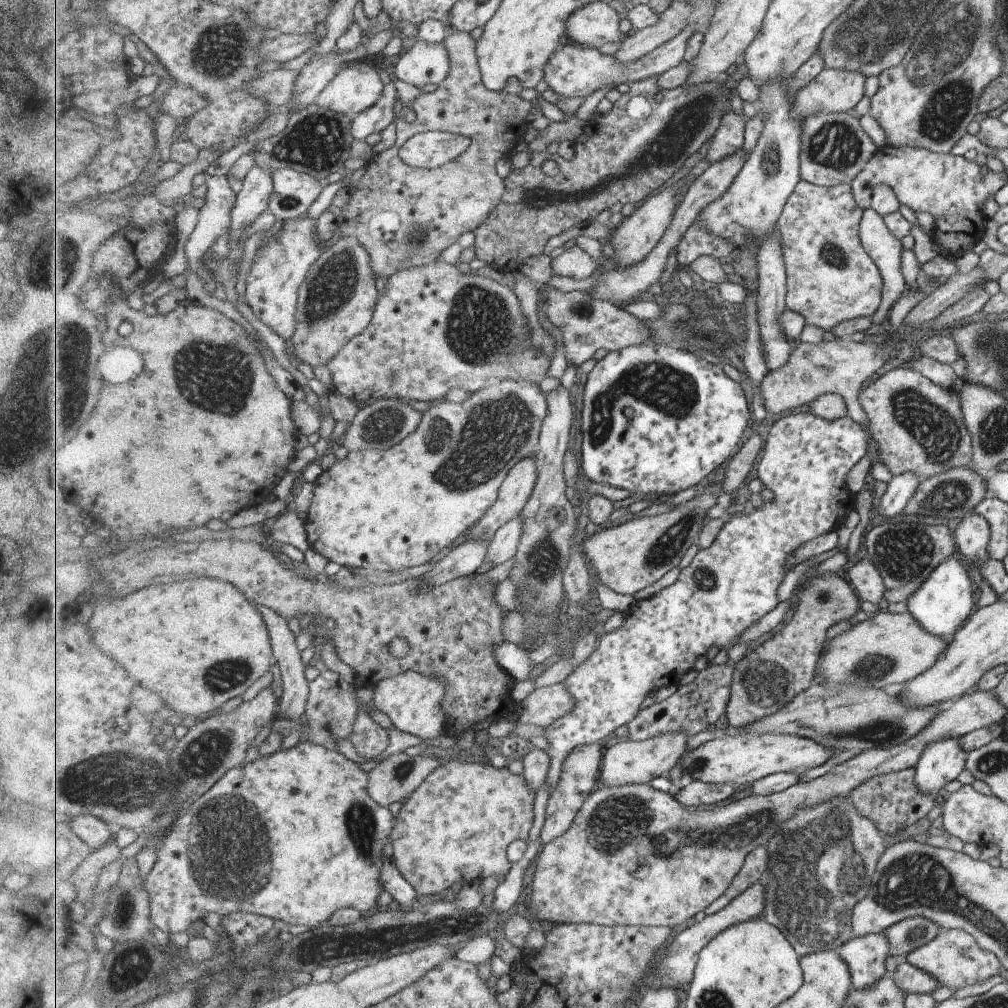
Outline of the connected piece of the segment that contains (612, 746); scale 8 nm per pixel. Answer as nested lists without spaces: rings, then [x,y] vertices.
[[[668,733],[647,741],[614,739],[608,743],[600,780],[605,786],[624,786],[624,784],[648,785],[656,778],[669,776],[680,758],[686,754],[688,736],[686,733]]]

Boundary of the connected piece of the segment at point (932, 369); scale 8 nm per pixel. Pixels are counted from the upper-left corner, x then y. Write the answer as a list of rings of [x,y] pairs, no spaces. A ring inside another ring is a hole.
[[[926,355],[921,358],[910,359],[910,368],[923,374],[935,384],[943,386],[945,389],[953,388],[954,393],[959,395],[964,380],[957,377],[950,365],[938,362]],[[913,362],[913,364],[911,364]]]

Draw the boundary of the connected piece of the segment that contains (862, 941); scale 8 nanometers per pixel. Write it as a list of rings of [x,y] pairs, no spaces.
[[[885,934],[854,936],[837,951],[850,966],[853,989],[871,987],[879,978],[888,975],[884,966],[884,961],[889,956]]]

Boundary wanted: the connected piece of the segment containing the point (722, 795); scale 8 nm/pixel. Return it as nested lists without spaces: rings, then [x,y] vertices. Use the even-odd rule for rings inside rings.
[[[696,779],[693,783],[679,790],[675,797],[684,806],[698,808],[698,806],[712,806],[712,804],[726,802],[728,798],[734,796],[734,792],[738,789],[734,784],[712,784]]]

